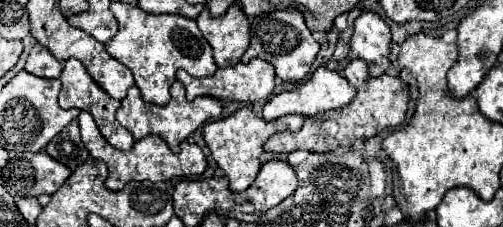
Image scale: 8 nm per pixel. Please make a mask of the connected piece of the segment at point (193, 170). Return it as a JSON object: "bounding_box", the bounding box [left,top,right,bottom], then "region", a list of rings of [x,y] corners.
{"bounding_box":[79,112,207,190],"region":[[[87,112],[79,114],[79,128],[81,128],[81,140],[83,140],[85,148],[89,150],[89,154],[95,160],[105,162],[107,168],[109,168],[109,176],[105,180],[105,186],[109,190],[121,190],[131,180],[165,182],[165,180],[173,180],[173,178],[193,178],[193,176],[203,174],[203,170],[207,168],[205,154],[201,152],[201,148],[197,144],[191,144],[191,142],[183,142],[181,144],[181,152],[175,156],[167,148],[163,138],[159,138],[159,136],[145,136],[145,138],[137,140],[131,150],[123,152],[123,150],[117,150],[111,144],[107,144],[107,140],[101,136],[101,132],[99,132],[99,128],[97,128],[97,124],[95,124],[91,114],[87,114]]]}

